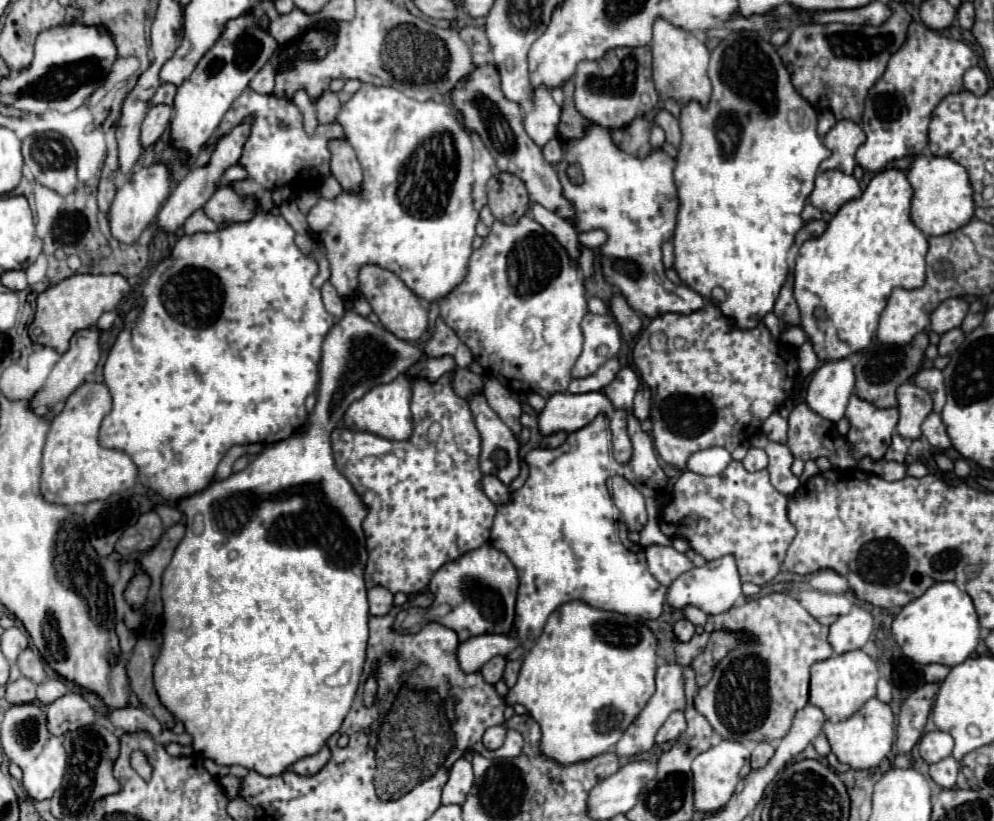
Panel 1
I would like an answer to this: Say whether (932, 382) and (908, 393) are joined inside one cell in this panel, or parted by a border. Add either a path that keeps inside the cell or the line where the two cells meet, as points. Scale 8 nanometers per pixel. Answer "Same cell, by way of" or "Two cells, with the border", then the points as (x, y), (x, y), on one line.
Two cells, with the border (912, 381), (916, 385), (918, 385), (918, 387), (926, 389), (926, 391), (930, 393), (933, 399), (933, 412)

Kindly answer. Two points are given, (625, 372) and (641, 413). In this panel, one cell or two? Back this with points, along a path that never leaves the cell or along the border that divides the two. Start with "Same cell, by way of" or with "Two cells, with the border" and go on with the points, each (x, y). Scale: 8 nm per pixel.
Two cells, with the border (632, 412), (633, 400), (635, 399), (637, 390), (639, 390), (641, 386)

